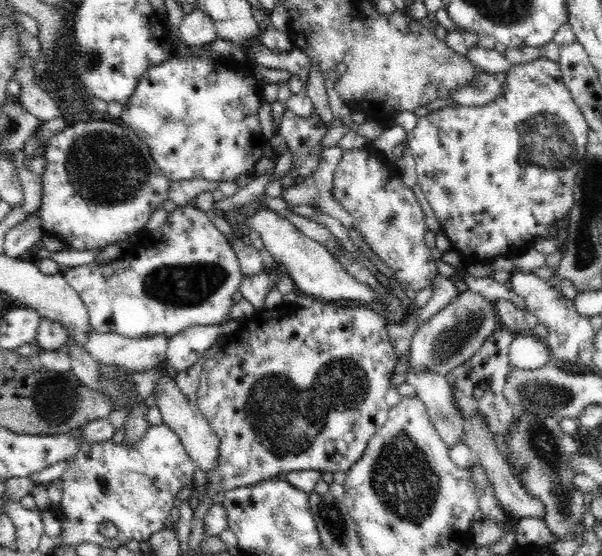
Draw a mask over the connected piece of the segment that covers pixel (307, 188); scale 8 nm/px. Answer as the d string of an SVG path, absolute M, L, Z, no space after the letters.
M339 144L323 149L317 171L299 185L283 187L280 197L292 206L317 204L321 211L338 219L345 228L354 229L359 234L355 219L343 209L332 192L334 171L343 152Z

